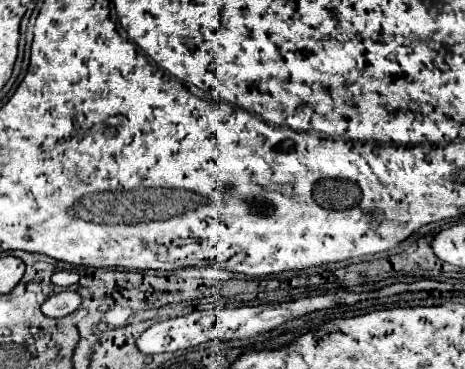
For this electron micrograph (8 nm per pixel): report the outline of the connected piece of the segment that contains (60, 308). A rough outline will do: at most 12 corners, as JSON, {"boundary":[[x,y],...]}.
{"boundary":[[60,291],[42,303],[48,317],[66,317],[78,309],[76,291]]}

